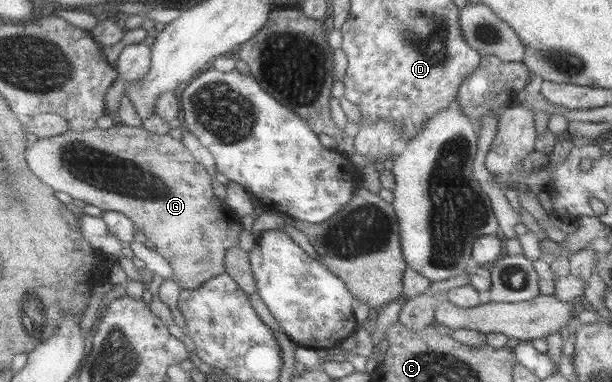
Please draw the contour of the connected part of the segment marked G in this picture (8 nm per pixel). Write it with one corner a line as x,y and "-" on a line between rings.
126,125
109,130
96,128
84,133
72,130
30,145
27,157
35,173
56,191
99,207
103,212
122,212
132,218
146,239
155,245
156,251
174,265
173,279
183,290
200,288
211,278
226,273
228,250
240,246
244,230
242,215
233,210
226,199
218,198
211,170
196,158
186,143
170,134
155,134
144,126
132,128

